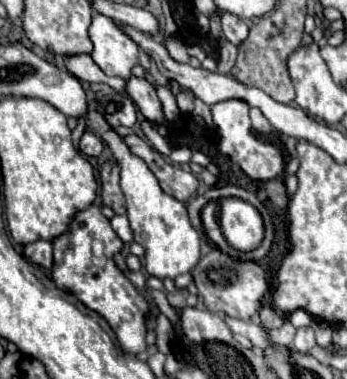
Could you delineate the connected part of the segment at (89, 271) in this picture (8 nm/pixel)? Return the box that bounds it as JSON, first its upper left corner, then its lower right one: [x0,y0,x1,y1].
[52,205,148,355]

